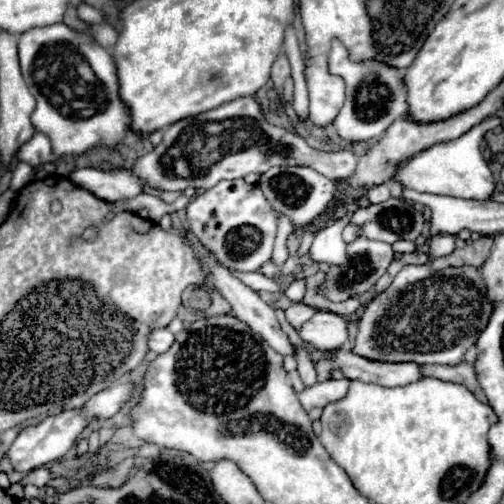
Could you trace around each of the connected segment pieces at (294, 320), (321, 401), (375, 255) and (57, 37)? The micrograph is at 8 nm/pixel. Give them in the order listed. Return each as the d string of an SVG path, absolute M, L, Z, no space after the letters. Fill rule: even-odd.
M294 303L288 309L284 309L284 315L286 315L286 319L288 319L288 323L292 327L300 327L302 323L306 323L314 315L314 307L302 305L302 303Z
M346 379L316 383L314 387L306 387L300 393L300 403L306 411L314 407L326 407L326 403L332 403L334 399L342 399L342 395L346 395L346 387L348 387Z
M356 239L354 243L348 245L348 263L340 265L340 267L330 267L330 271L326 273L326 283L324 283L324 295L330 301L344 301L352 295L360 295L366 293L368 289L374 287L374 283L386 273L388 265L392 263L392 245L382 243L382 241L370 241L370 239Z
M54 23L46 27L32 27L20 35L18 55L24 81L36 99L36 109L32 113L32 125L42 131L52 141L56 155L82 155L96 143L114 149L116 143L124 141L128 135L130 115L128 107L118 99L118 77L114 71L112 55L100 47L90 35L70 29L64 23Z

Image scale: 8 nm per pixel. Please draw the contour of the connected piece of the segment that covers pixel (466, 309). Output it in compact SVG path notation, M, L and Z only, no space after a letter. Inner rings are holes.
M404 265L402 271L394 277L390 287L378 293L364 309L358 319L358 333L352 345L352 353L366 357L370 361L388 361L402 363L414 361L418 365L458 365L464 361L466 351L476 343L478 335L490 321L492 303L484 293L486 283L482 279L480 267L462 265L462 267L444 267L440 271L426 265Z

